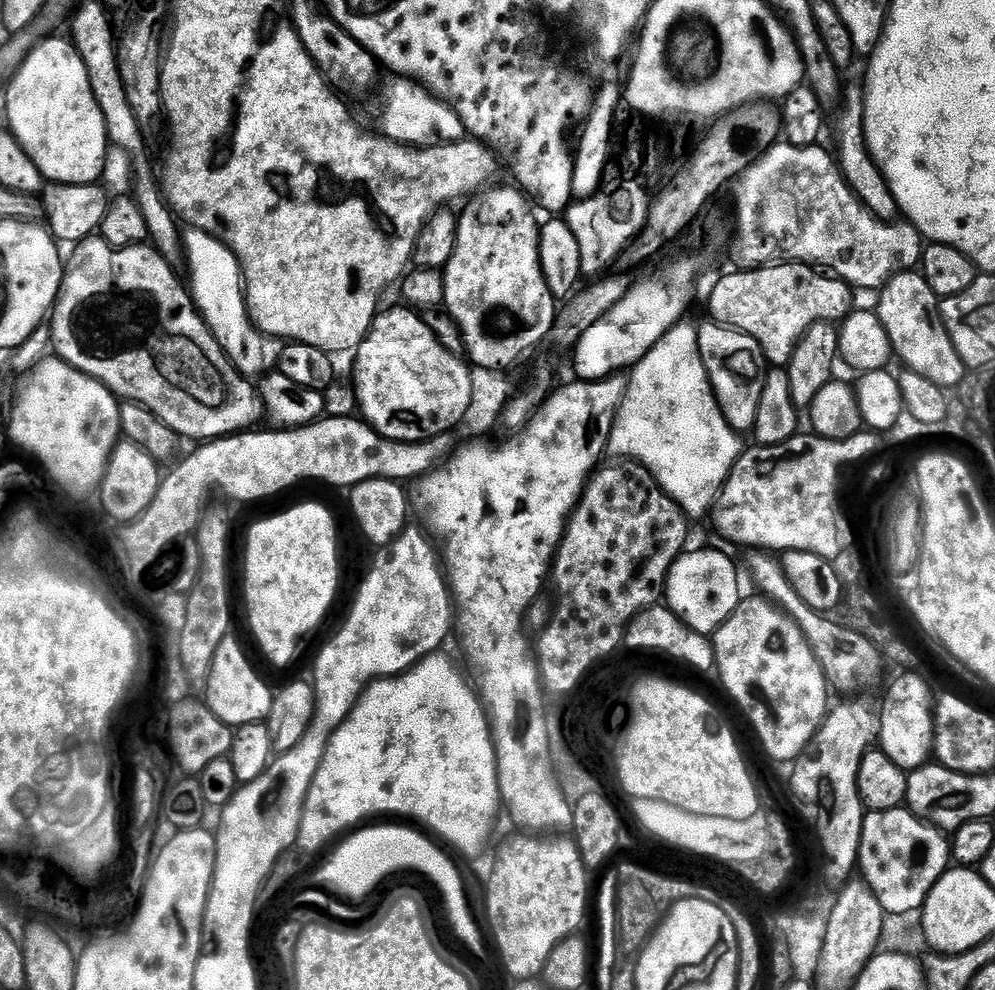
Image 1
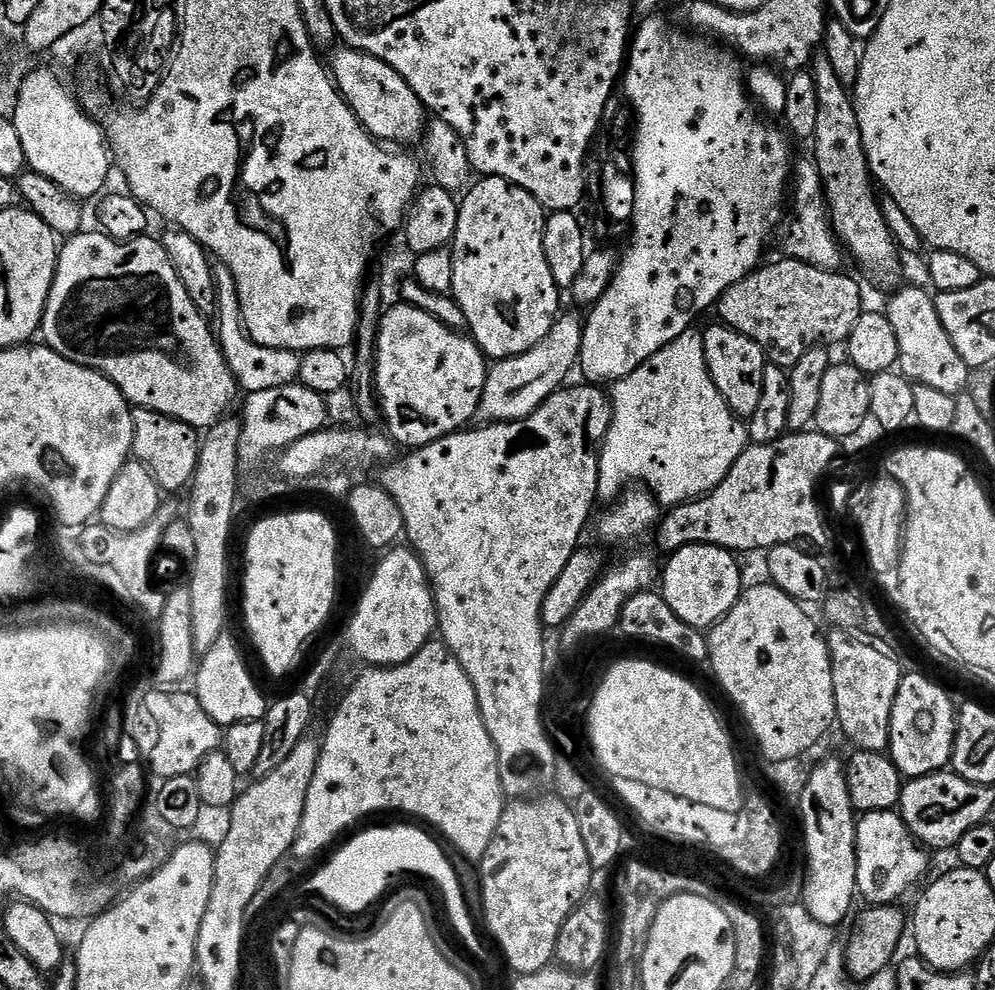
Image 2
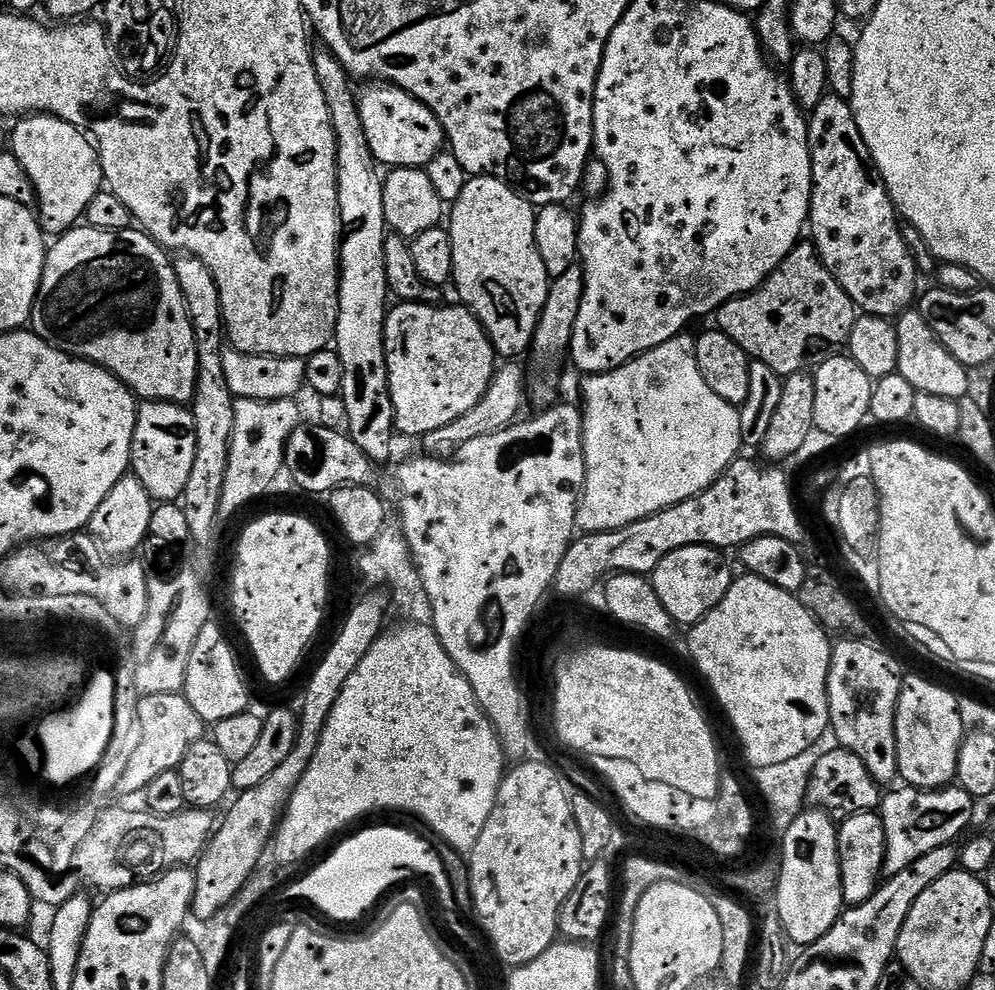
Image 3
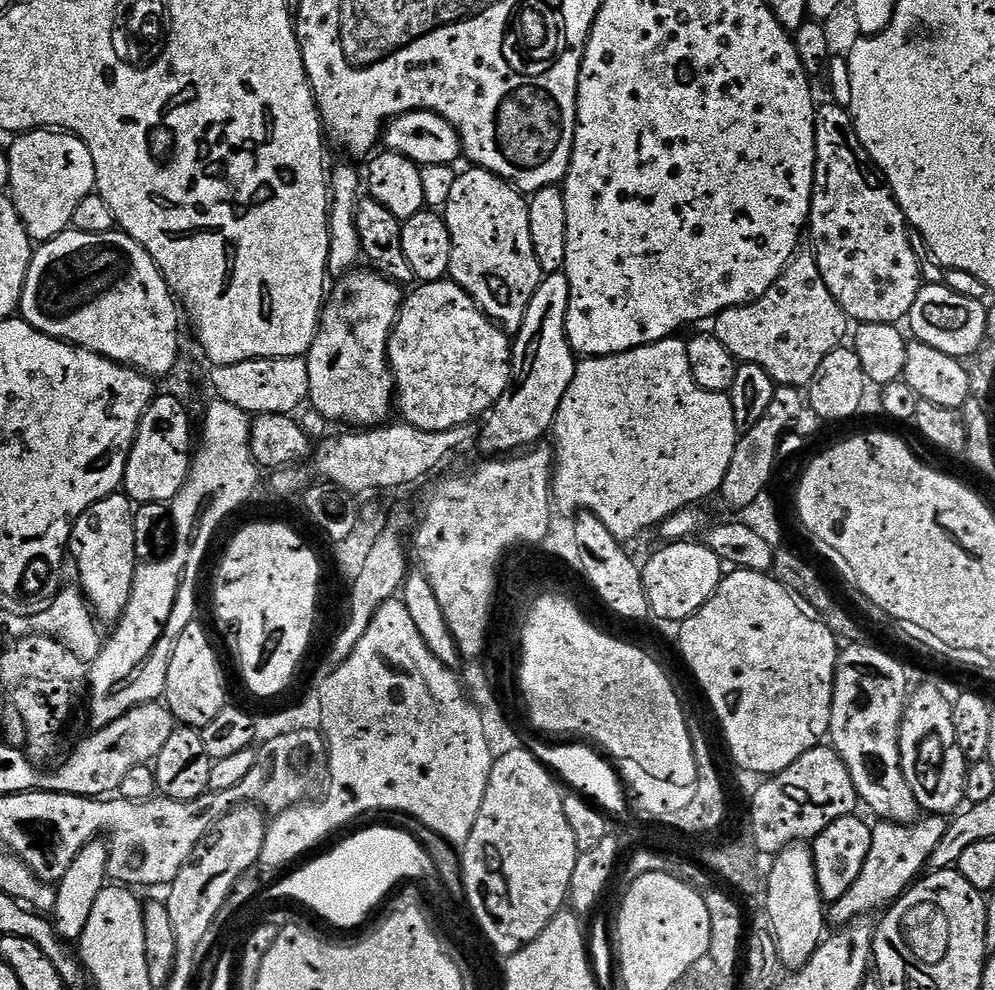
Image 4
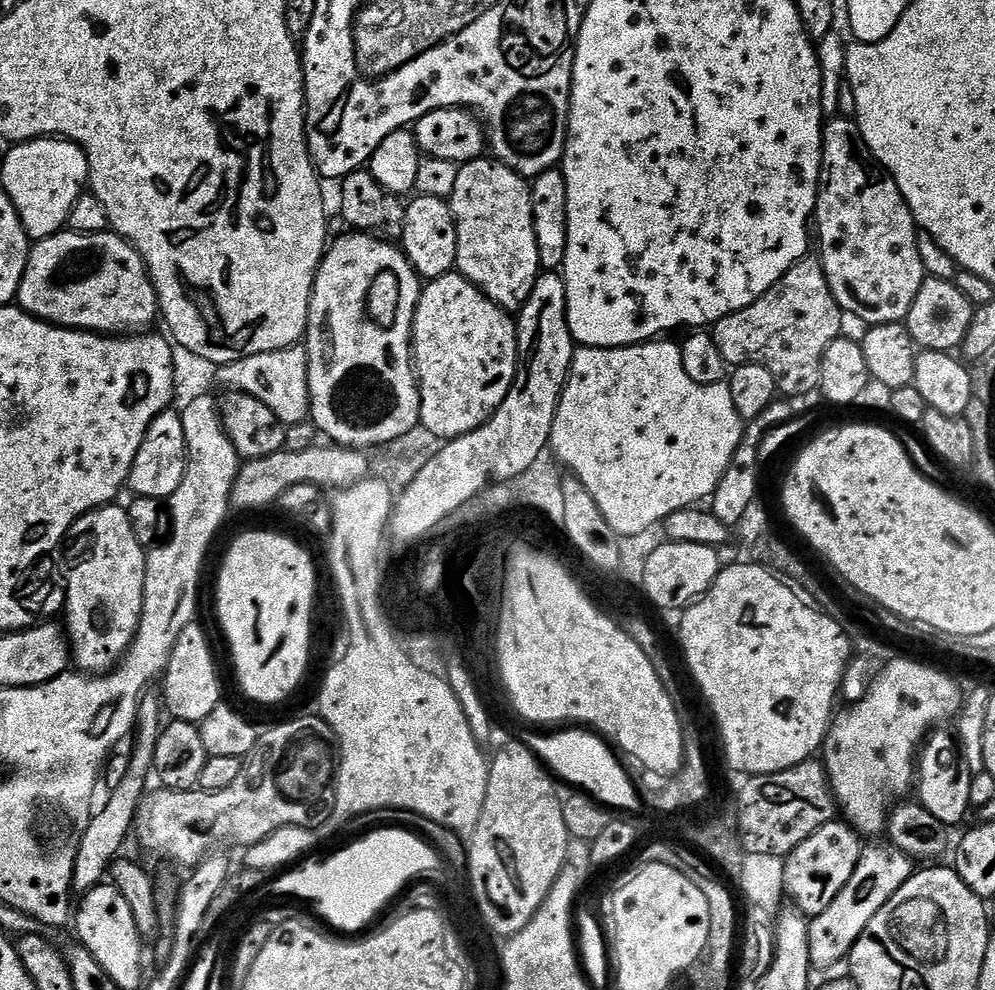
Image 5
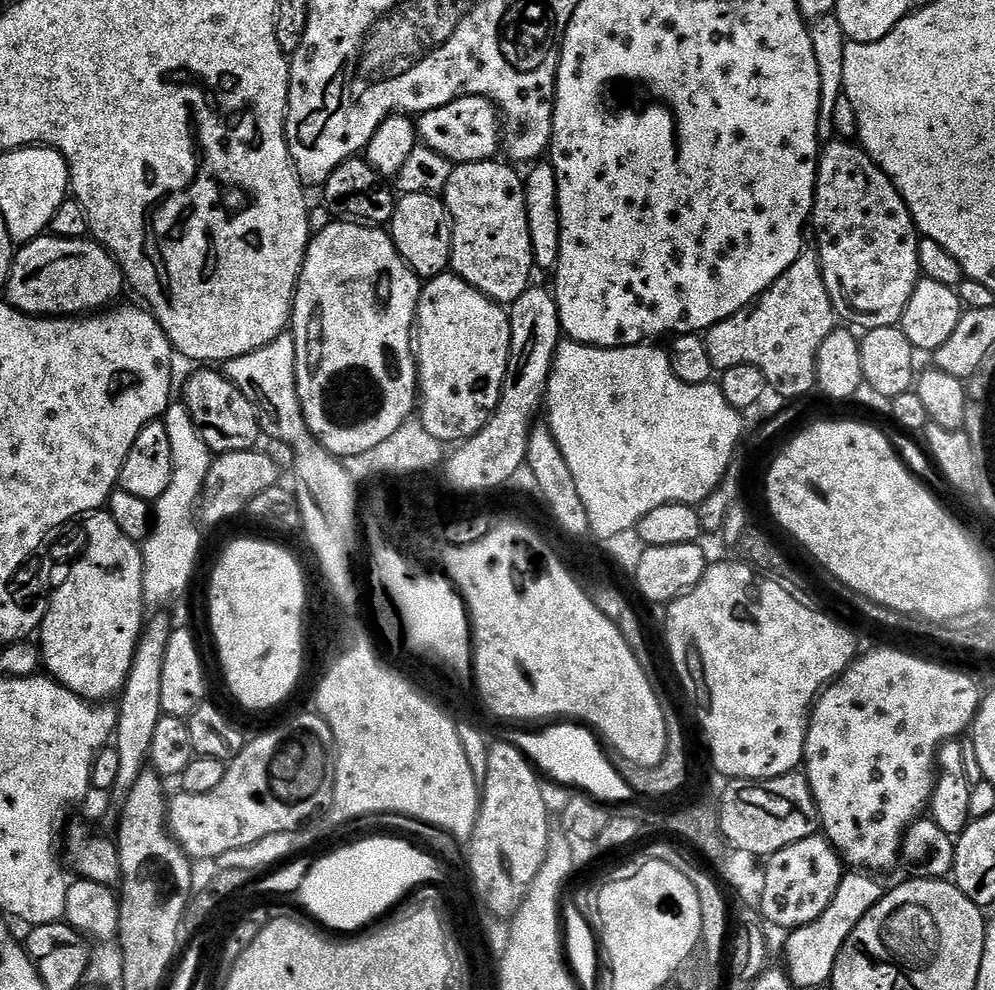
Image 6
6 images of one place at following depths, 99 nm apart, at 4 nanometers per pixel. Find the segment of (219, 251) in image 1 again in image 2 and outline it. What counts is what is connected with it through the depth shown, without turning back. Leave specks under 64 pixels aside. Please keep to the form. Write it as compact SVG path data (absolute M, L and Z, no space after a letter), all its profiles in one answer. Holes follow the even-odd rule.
M220 266L215 269L214 273L218 293L218 321L220 320L218 339L237 385L245 393L250 393L258 390L274 390L274 386L297 383L300 374L300 356L281 348L258 346L258 342L254 342L245 332L244 324L240 320L239 307L234 306L236 304L236 287L228 269Z

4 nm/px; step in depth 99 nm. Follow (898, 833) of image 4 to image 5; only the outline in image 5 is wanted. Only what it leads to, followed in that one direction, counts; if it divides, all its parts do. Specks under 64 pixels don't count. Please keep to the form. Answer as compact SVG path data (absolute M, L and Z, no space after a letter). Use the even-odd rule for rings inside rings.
M865 847L860 853L860 865L854 870L854 874L850 874L850 882L842 886L838 898L834 898L834 902L830 902L830 906L826 906L822 914L811 917L808 945L813 969L843 965L858 942L862 930L870 926L870 918L874 918L874 914L878 914L878 910L882 910L882 906L886 906L886 902L890 902L896 891L912 877L913 861L895 847L892 848Z

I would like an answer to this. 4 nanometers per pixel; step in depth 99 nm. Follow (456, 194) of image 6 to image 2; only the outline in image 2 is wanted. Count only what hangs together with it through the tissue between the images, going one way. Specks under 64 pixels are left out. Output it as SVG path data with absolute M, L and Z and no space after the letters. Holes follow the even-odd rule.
M501 176L477 179L459 201L457 230L450 243L454 262L451 295L462 314L466 314L471 339L475 340L489 361L526 354L526 350L538 346L538 342L542 342L542 338L550 334L561 315L562 290L554 282L550 266L546 266L545 219L545 209L541 208L540 203L529 192L522 190L517 184L503 180Z

